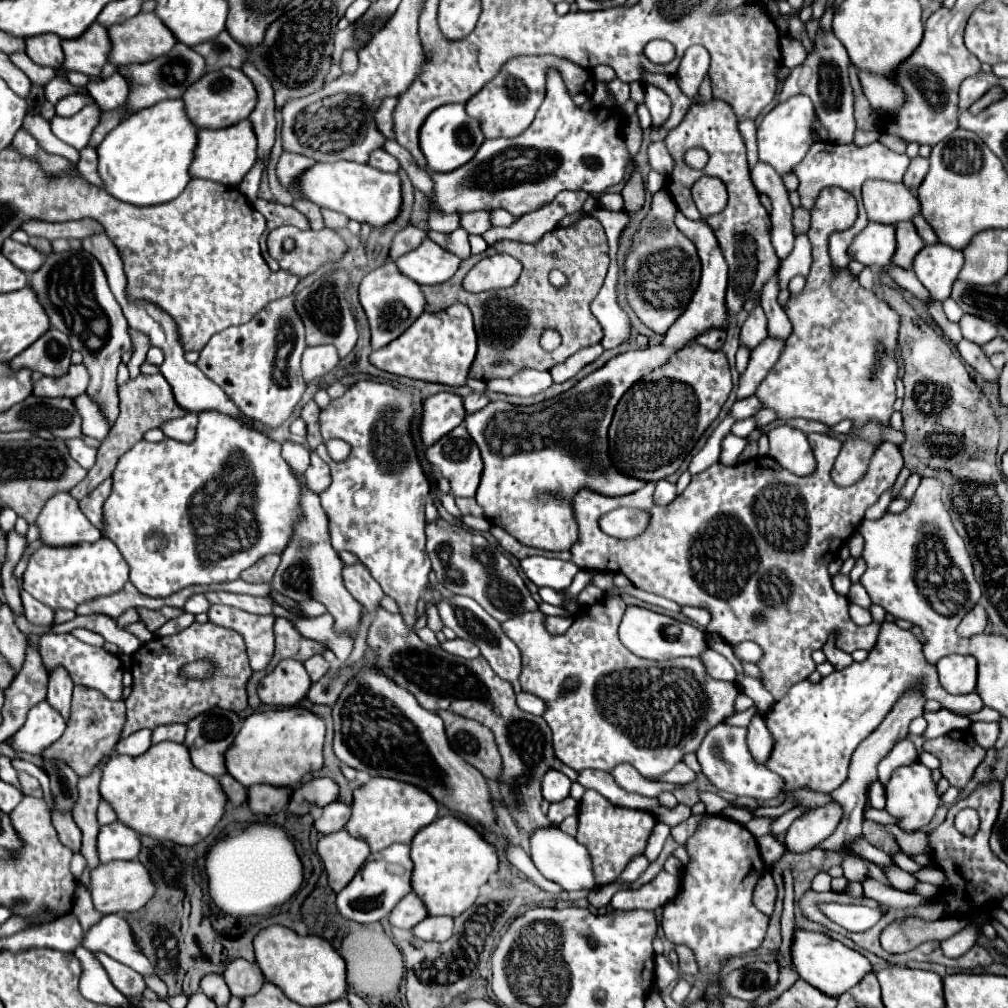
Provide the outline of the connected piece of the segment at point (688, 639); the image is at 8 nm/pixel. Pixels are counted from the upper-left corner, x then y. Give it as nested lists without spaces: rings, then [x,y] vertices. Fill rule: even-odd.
[[[634,605],[626,609],[624,619],[620,623],[620,641],[634,655],[652,661],[674,659],[674,657],[696,657],[698,653],[702,653],[704,647],[708,647],[706,633],[702,633],[698,627]]]

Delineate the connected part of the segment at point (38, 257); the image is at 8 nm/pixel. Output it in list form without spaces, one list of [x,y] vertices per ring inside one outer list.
[[[14,239],[4,241],[2,255],[6,255],[10,261],[14,261],[14,265],[18,265],[18,269],[22,269],[24,273],[34,273],[44,263],[44,253],[38,253],[32,245],[16,243]]]

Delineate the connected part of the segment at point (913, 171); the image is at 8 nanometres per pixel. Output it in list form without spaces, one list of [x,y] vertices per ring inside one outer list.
[[[914,157],[914,159],[910,161],[910,167],[908,167],[906,175],[904,175],[904,183],[906,183],[908,187],[918,187],[920,181],[926,177],[926,173],[928,173],[928,159],[924,159],[924,157]]]

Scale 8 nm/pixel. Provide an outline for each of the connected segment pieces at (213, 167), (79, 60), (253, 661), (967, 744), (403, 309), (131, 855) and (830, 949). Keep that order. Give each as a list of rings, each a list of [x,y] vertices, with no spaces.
[[[248,119],[224,127],[224,129],[200,129],[198,131],[198,147],[196,147],[196,157],[190,167],[192,177],[206,177],[212,181],[218,181],[222,185],[240,185],[246,173],[252,169],[256,163],[256,135],[252,129],[252,123]]]
[[[94,23],[82,37],[62,41],[62,49],[66,55],[64,71],[82,71],[90,77],[98,77],[110,55],[108,29]]]
[[[210,605],[208,617],[212,623],[234,629],[244,637],[250,667],[254,671],[262,671],[268,667],[274,653],[274,615],[254,615],[228,605]]]
[[[970,729],[950,731],[938,739],[928,739],[924,749],[940,759],[942,777],[960,789],[964,789],[964,785],[972,779],[976,767],[986,755],[978,743],[974,745],[974,735]]]
[[[388,261],[382,267],[370,271],[360,283],[360,303],[368,315],[372,331],[372,349],[382,349],[394,339],[398,339],[422,313],[426,307],[426,297],[416,281],[402,275],[396,263]]]
[[[116,821],[100,827],[98,835],[98,855],[100,863],[110,863],[116,859],[136,859],[142,849],[140,835],[128,825]]]
[[[812,931],[794,933],[792,961],[802,979],[806,979],[818,991],[822,991],[834,999],[838,999],[842,993],[852,989],[854,985],[858,985],[868,973],[872,973],[872,963],[862,953],[848,949],[846,945],[830,939],[824,933],[812,933]]]

